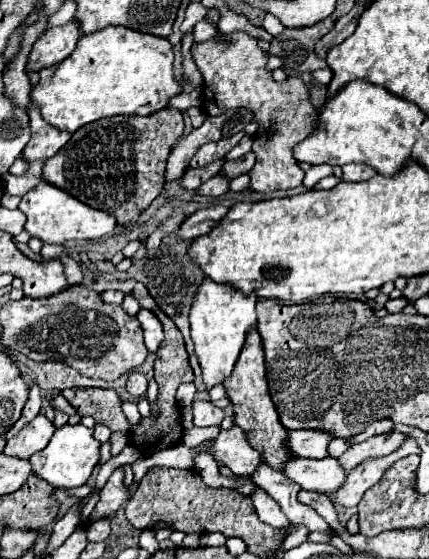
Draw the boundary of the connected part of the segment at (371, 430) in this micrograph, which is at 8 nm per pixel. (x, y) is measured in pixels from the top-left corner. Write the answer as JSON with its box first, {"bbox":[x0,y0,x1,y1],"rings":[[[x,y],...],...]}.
{"bbox":[349,420,393,444],"rings":[[[379,420],[379,422],[373,422],[365,432],[361,432],[361,434],[357,434],[357,436],[353,436],[351,440],[349,440],[349,444],[357,444],[357,442],[363,442],[363,440],[367,440],[367,438],[371,438],[371,436],[375,436],[375,434],[387,434],[385,430],[391,430],[393,428],[393,424],[391,424],[391,420],[387,422],[383,422],[383,420]]]}

